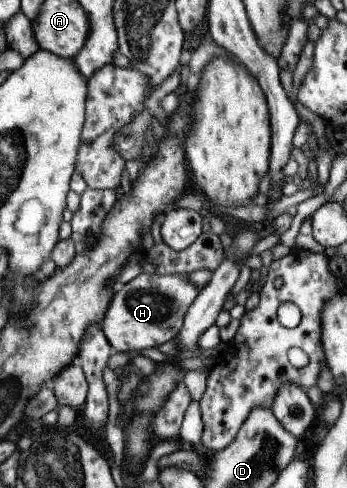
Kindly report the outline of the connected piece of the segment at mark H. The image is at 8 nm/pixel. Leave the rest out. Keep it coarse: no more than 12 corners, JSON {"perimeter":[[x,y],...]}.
{"perimeter":[[182,275],[112,289],[115,351],[166,349],[200,289]]}

